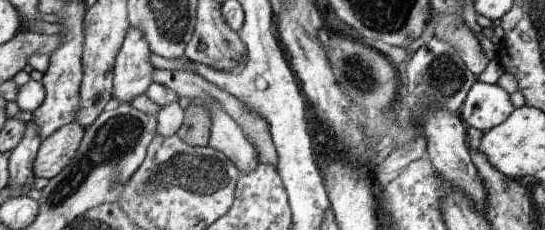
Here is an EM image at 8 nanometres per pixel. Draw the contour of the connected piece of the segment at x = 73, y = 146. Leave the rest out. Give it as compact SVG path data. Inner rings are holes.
M74 122L60 127L43 139L32 165L33 177L52 180L60 174L75 158L84 133L84 128Z

